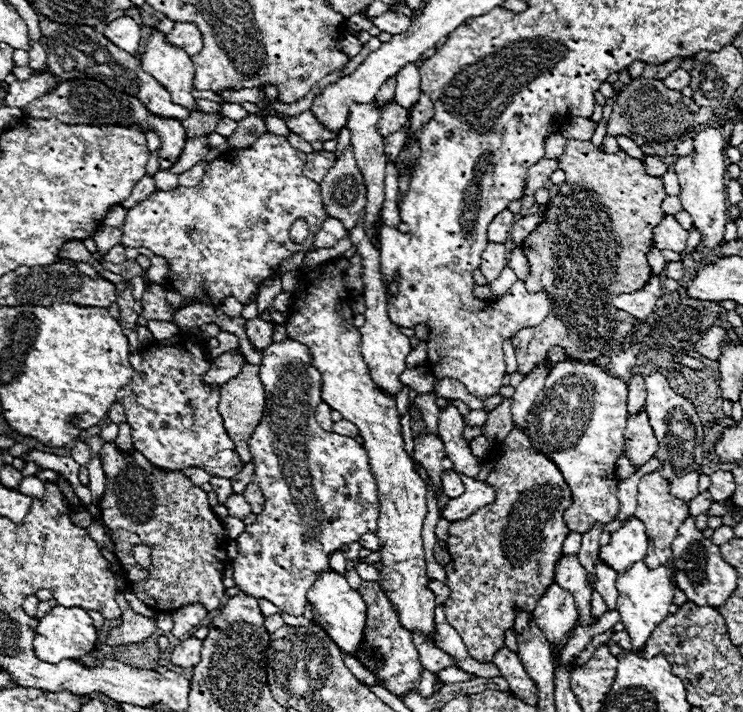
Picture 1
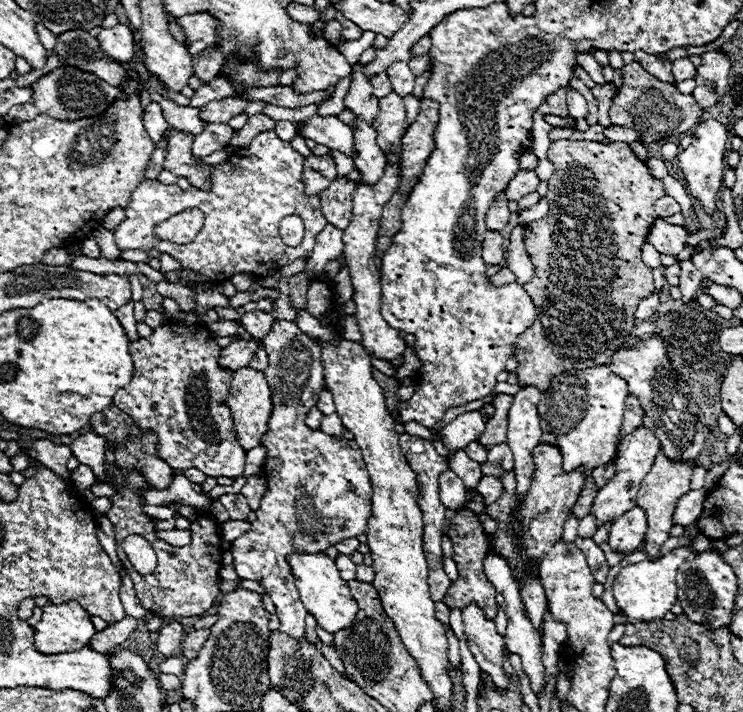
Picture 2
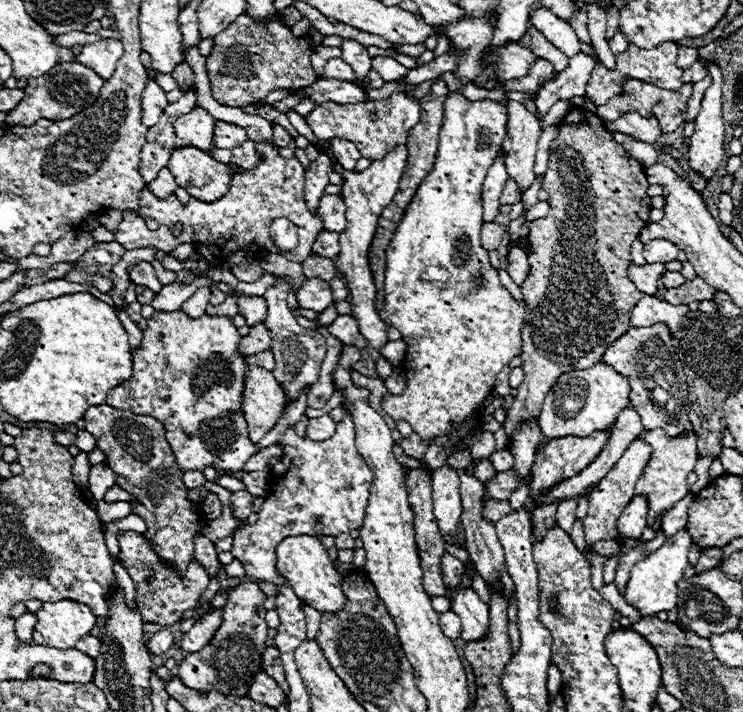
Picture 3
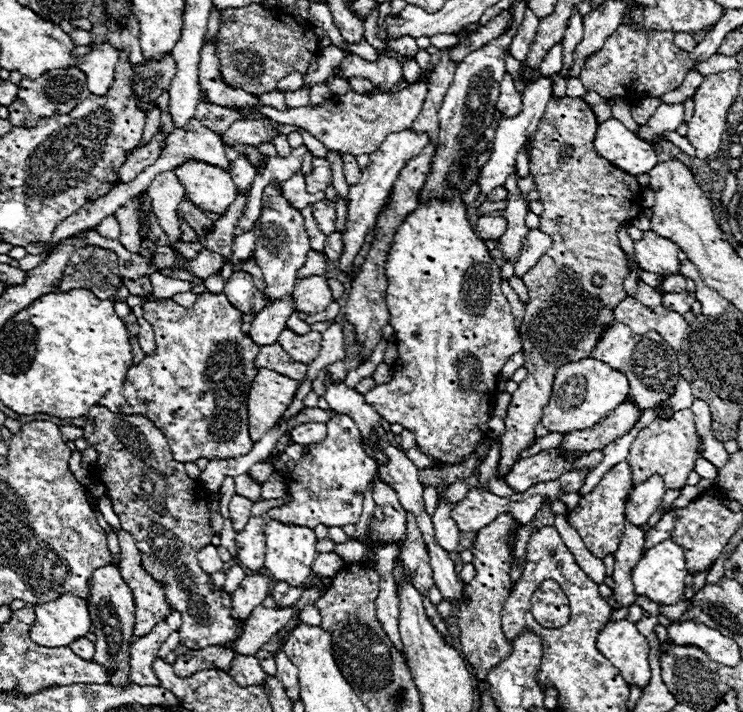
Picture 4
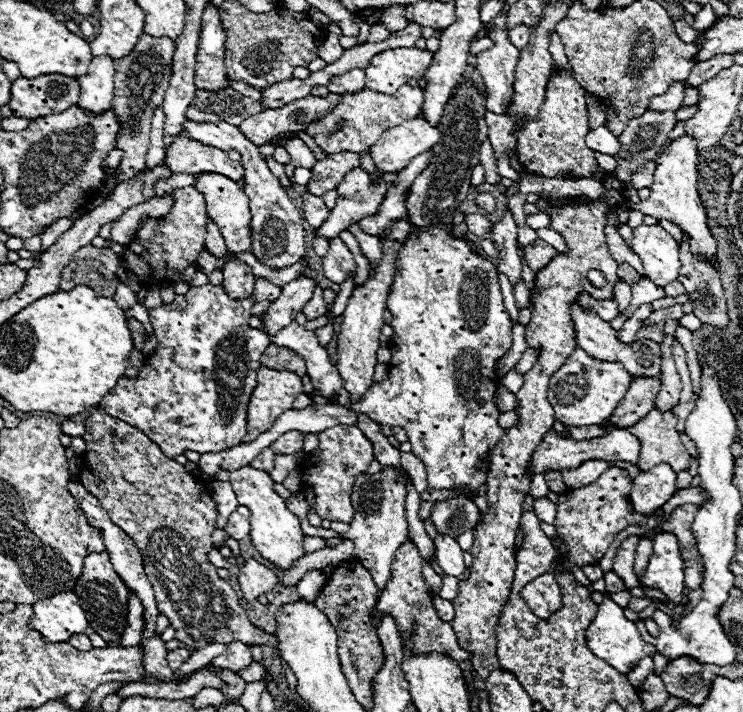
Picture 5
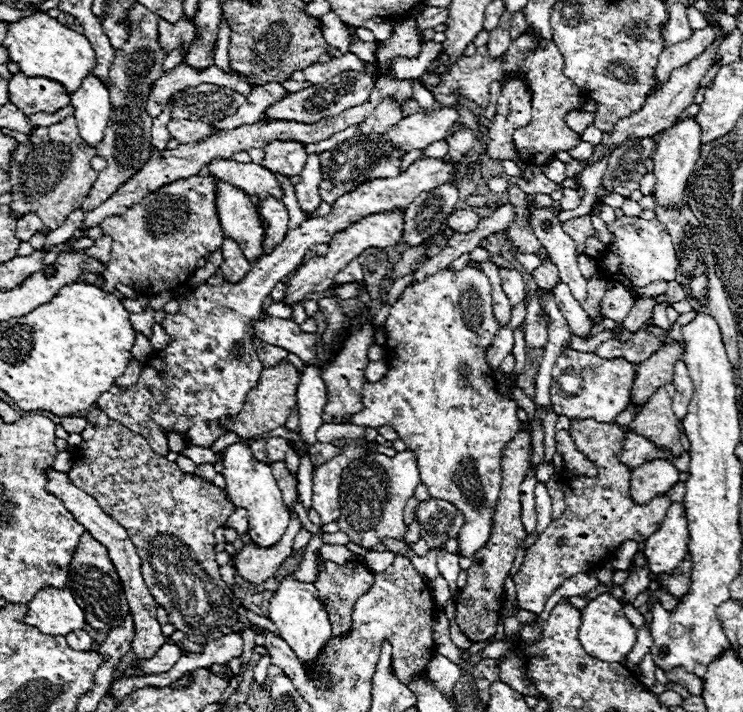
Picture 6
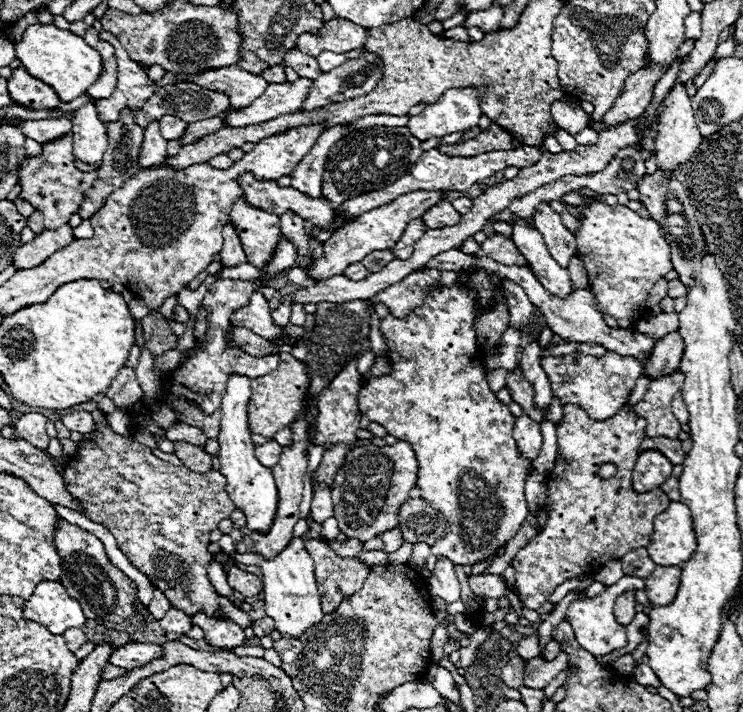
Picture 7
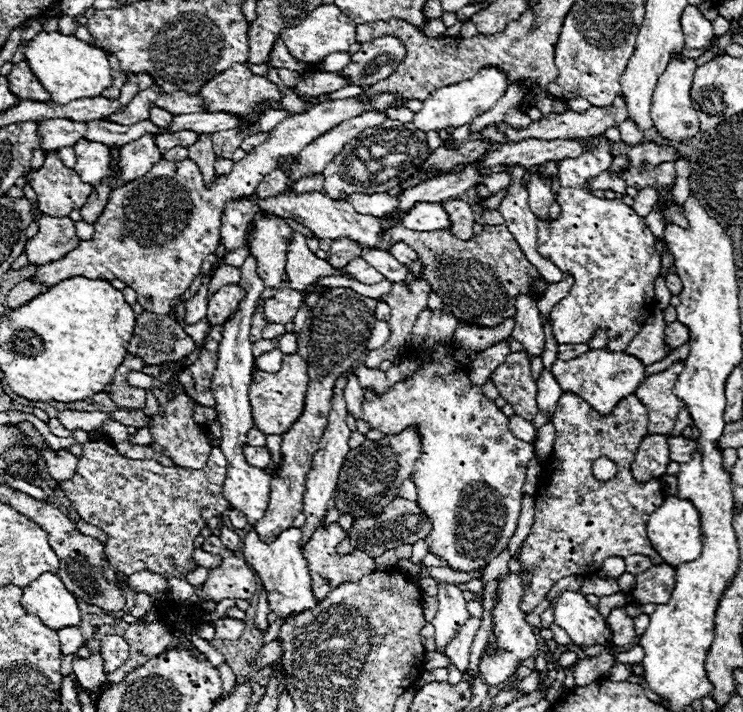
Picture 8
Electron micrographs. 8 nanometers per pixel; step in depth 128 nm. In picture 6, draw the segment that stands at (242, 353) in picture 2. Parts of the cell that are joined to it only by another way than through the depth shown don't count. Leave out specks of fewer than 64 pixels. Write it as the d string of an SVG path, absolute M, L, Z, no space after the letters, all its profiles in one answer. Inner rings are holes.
M392 210L392 212L384 212L384 214L372 214L368 218L362 218L360 222L356 222L356 226L350 226L348 230L342 230L340 234L336 234L336 238L332 238L332 242L328 242L328 254L326 256L316 256L306 260L290 278L288 282L288 290L286 290L286 298L284 302L294 306L298 304L308 292L324 292L332 286L334 276L354 258L358 258L366 248L390 248L396 246L400 242L402 236L402 226L404 226L404 212L406 210Z

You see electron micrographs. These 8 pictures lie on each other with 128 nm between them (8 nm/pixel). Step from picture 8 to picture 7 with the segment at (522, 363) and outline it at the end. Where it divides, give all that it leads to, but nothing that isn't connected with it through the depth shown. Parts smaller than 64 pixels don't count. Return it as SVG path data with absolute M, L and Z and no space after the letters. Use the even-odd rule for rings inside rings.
M516 366L512 370L508 370L508 376L506 376L506 386L510 390L510 396L514 402L518 402L524 410L526 416L530 416L534 422L542 422L542 412L534 406L534 388L532 384L526 380L524 372Z

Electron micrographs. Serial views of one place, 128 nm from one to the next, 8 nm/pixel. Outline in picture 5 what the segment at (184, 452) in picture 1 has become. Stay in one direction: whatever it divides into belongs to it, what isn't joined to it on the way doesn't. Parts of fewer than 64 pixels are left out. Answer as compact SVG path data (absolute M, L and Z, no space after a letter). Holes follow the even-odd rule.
M222 284L212 286L192 286L184 296L176 296L172 304L162 304L150 312L150 322L158 336L158 348L152 356L144 360L138 376L134 380L120 378L116 390L110 390L102 400L100 408L130 426L136 426L152 438L168 454L168 458L176 458L184 454L184 450L194 450L200 454L220 452L232 448L242 442L246 436L246 406L250 402L250 394L258 382L258 368L264 348L270 346L268 334L262 330L250 328L252 306L256 298L238 298L232 300L224 292Z

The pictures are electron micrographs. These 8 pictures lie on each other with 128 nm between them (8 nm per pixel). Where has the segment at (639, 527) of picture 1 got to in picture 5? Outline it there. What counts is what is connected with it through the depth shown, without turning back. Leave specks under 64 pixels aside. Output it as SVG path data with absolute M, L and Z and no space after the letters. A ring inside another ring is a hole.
M658 464L646 472L638 472L632 486L632 508L636 512L648 514L660 506L676 492L676 472L668 464Z

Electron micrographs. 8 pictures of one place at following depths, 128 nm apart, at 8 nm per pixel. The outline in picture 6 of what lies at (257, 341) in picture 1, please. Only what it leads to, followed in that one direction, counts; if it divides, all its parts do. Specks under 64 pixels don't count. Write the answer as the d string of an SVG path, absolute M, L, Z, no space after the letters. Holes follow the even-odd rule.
M224 238L222 256L224 256L224 262L222 262L220 270L226 278L226 282L238 282L252 268L252 264L244 258L240 246L236 246L236 242L232 238Z

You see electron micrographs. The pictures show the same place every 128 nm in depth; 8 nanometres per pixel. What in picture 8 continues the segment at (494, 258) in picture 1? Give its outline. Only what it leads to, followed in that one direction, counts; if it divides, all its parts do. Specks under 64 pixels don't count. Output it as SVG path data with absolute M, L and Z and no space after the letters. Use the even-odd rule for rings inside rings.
M418 202L404 218L402 226L410 230L438 230L448 228L448 214L438 202Z

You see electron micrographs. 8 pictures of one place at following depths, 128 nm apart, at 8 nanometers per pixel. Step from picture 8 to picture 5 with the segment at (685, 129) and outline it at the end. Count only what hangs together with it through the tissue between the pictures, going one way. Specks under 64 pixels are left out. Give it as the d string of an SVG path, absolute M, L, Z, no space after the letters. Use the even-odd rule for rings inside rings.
M688 134L672 140L668 146L664 146L662 154L656 160L654 184L650 186L650 198L640 204L634 204L632 208L640 210L648 216L654 216L656 220L666 218L666 220L674 222L680 230L684 230L690 236L694 254L702 254L702 256L714 260L716 242L706 226L706 212L704 212L704 206L702 206L698 190L696 190L696 178L698 178L696 164L698 164L696 140L692 140L692 136L688 136Z

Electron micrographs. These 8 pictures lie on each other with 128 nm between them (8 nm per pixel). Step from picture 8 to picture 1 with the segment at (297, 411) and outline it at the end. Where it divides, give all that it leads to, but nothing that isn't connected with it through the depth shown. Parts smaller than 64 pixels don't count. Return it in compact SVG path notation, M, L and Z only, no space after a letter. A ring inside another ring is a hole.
M246 364L244 370L236 378L232 378L232 382L226 382L222 386L218 410L222 414L224 426L228 428L228 434L232 436L232 442L236 444L236 452L240 454L242 462L248 462L252 458L248 440L250 440L254 428L258 426L258 422L262 420L264 406L266 406L266 394L264 394L264 386L260 382L260 376L258 376L258 366L254 366L254 364Z

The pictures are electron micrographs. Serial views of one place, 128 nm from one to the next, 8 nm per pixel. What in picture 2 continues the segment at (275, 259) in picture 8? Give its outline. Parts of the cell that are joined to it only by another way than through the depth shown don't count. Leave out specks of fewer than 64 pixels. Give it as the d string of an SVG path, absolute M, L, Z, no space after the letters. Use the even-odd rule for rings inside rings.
M170 128L166 132L168 148L166 148L166 162L164 170L172 172L174 176L184 176L190 180L194 188L210 190L210 166L202 164L202 158L192 154L192 136Z

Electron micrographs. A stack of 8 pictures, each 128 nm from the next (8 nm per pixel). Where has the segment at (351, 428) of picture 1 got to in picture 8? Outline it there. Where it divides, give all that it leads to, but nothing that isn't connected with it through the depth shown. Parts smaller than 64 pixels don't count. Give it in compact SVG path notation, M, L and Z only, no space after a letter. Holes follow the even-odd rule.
M244 446L242 448L244 452L244 458L250 466L256 466L256 468L268 468L270 464L270 452L266 448L254 448L254 446Z

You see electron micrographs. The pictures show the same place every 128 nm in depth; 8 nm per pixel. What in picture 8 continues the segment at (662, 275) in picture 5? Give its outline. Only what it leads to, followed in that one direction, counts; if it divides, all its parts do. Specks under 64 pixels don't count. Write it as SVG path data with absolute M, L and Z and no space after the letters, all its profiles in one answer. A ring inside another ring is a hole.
M596 136L596 148L592 152L582 154L580 158L567 158L559 161L559 170L556 176L560 180L560 190L556 202L562 206L562 214L556 220L538 220L538 252L540 256L556 262L560 270L574 278L574 286L560 302L554 304L550 312L550 330L556 344L586 344L594 338L598 328L608 332L606 350L620 350L628 348L628 342L640 332L648 316L656 306L654 298L654 280L660 272L660 256L654 250L654 234L644 224L642 216L638 216L630 206L622 200L604 200L596 197L592 190L584 188L590 178L596 178L612 164L608 144Z

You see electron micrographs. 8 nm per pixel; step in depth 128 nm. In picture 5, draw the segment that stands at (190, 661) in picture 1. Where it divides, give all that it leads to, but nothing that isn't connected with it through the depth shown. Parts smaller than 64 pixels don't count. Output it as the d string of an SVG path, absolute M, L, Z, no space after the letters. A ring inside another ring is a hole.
M90 408L84 424L86 450L78 480L108 510L112 522L136 542L148 580L154 586L158 610L170 620L176 638L194 650L232 640L278 648L278 636L250 622L228 580L222 580L208 560L208 552L214 548L212 532L218 506L204 488L206 484L166 458L138 428L104 414L100 408Z

